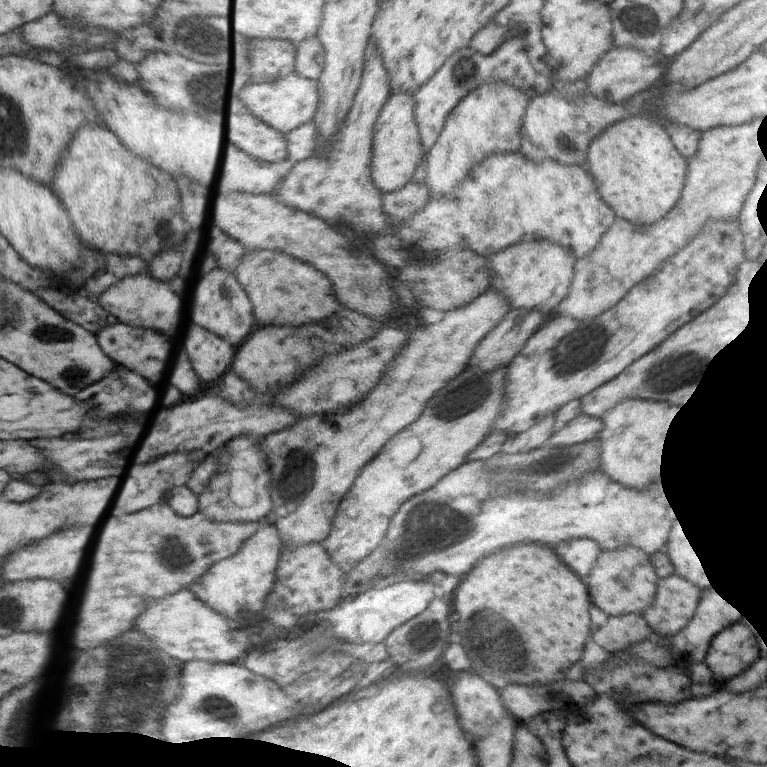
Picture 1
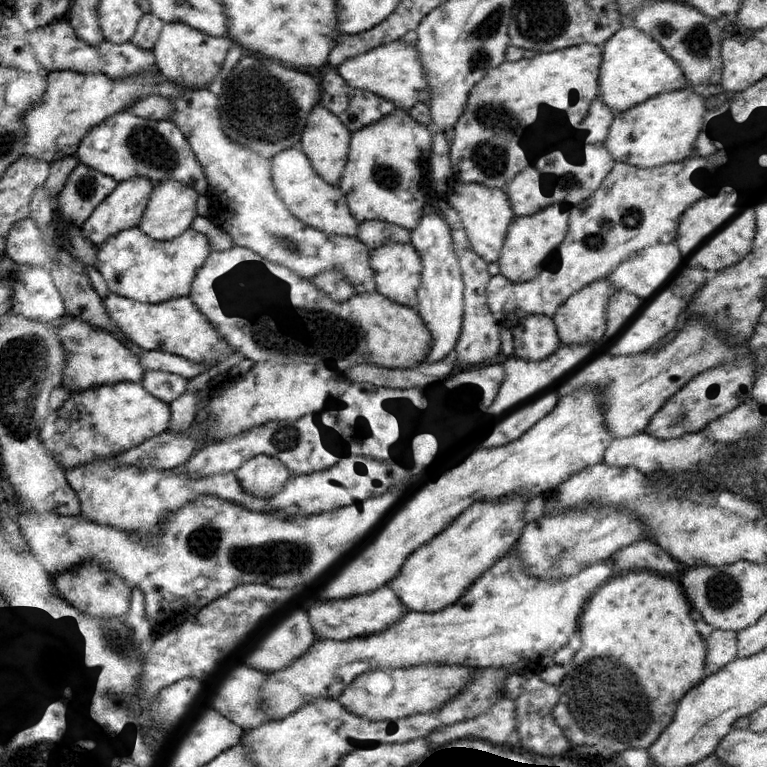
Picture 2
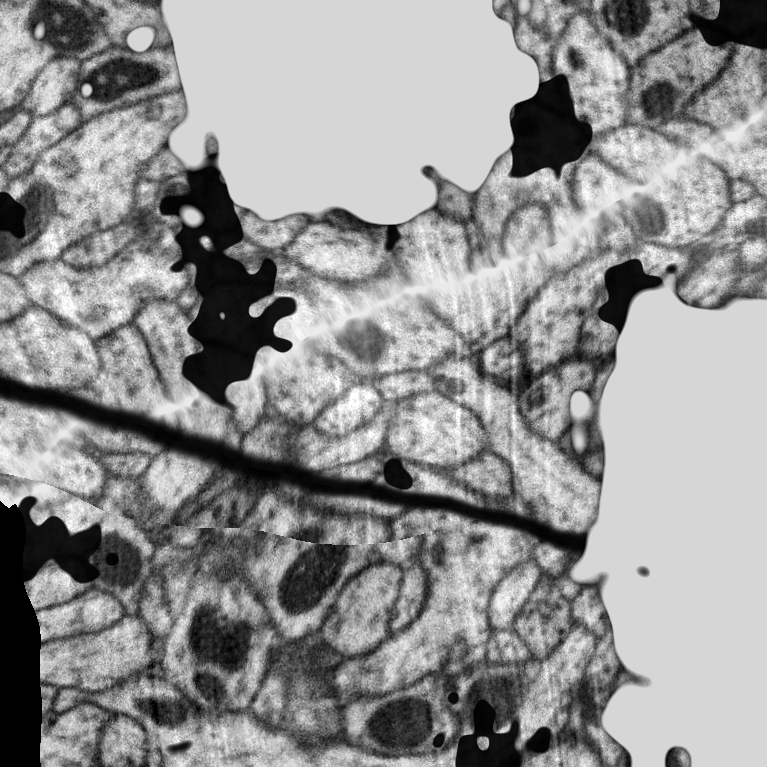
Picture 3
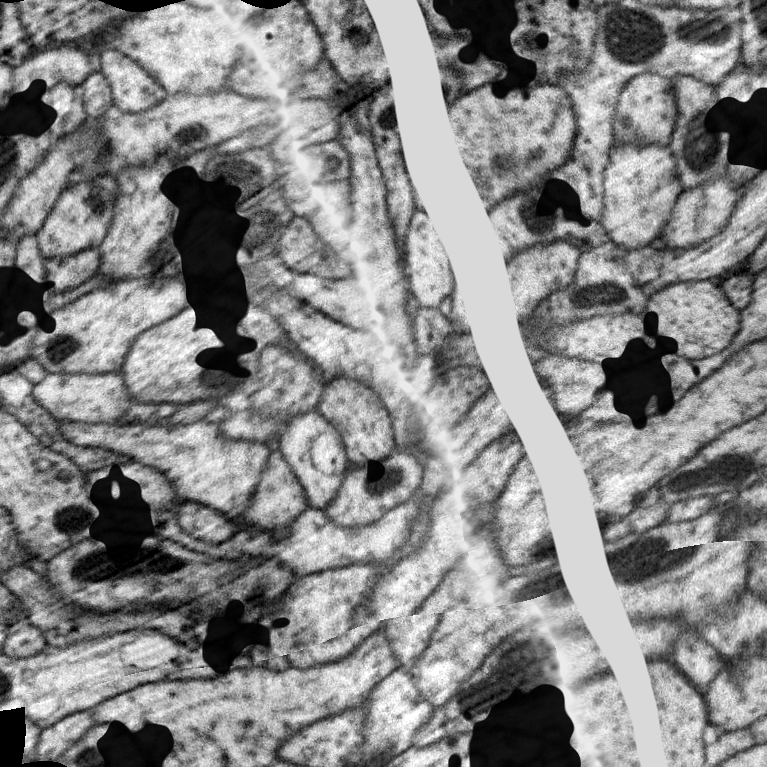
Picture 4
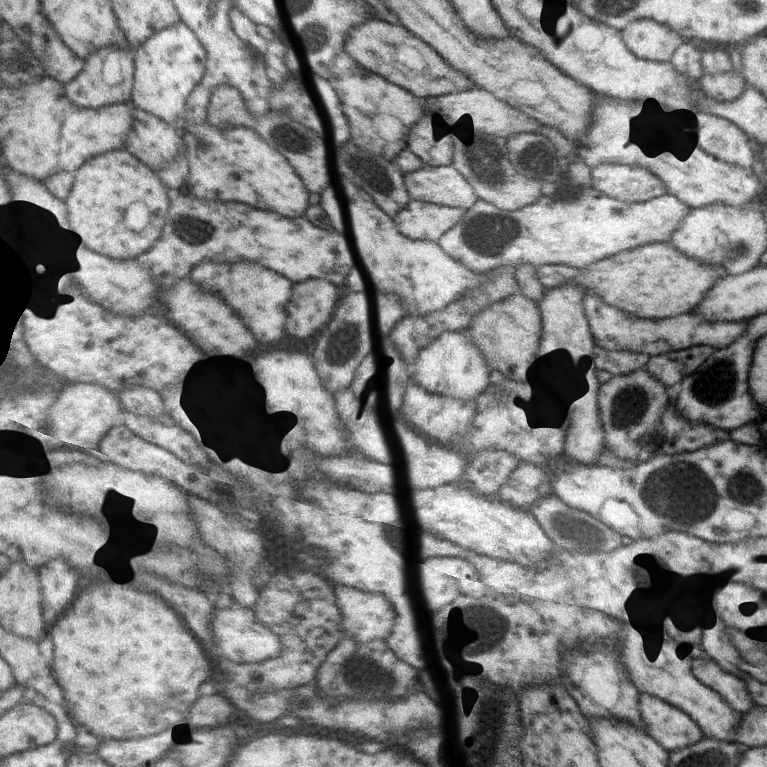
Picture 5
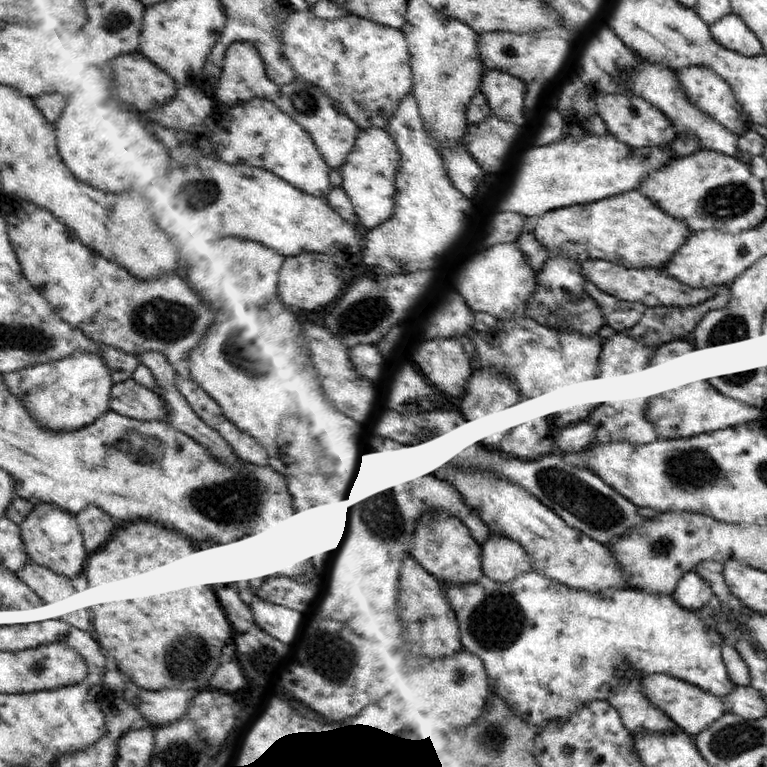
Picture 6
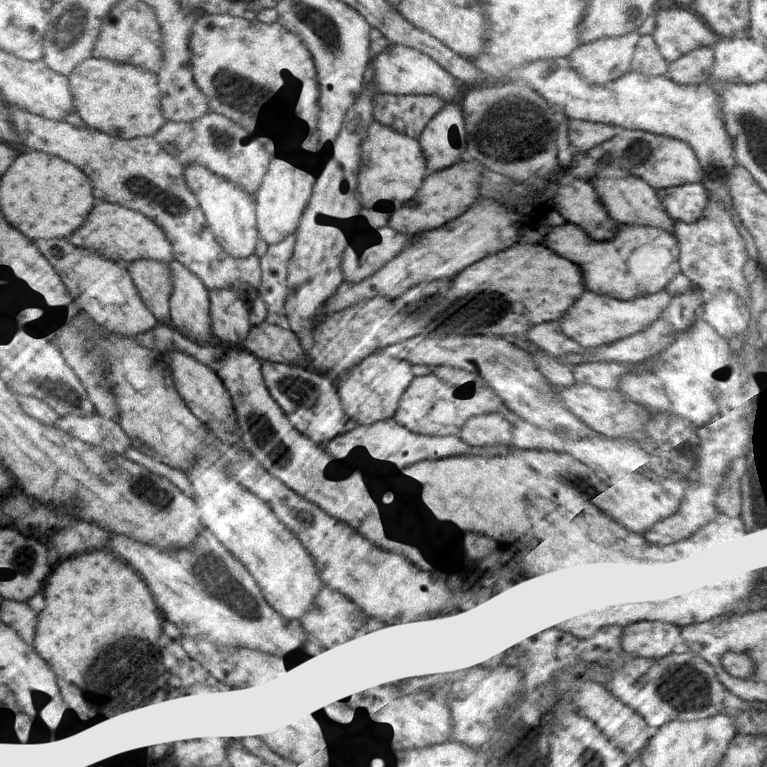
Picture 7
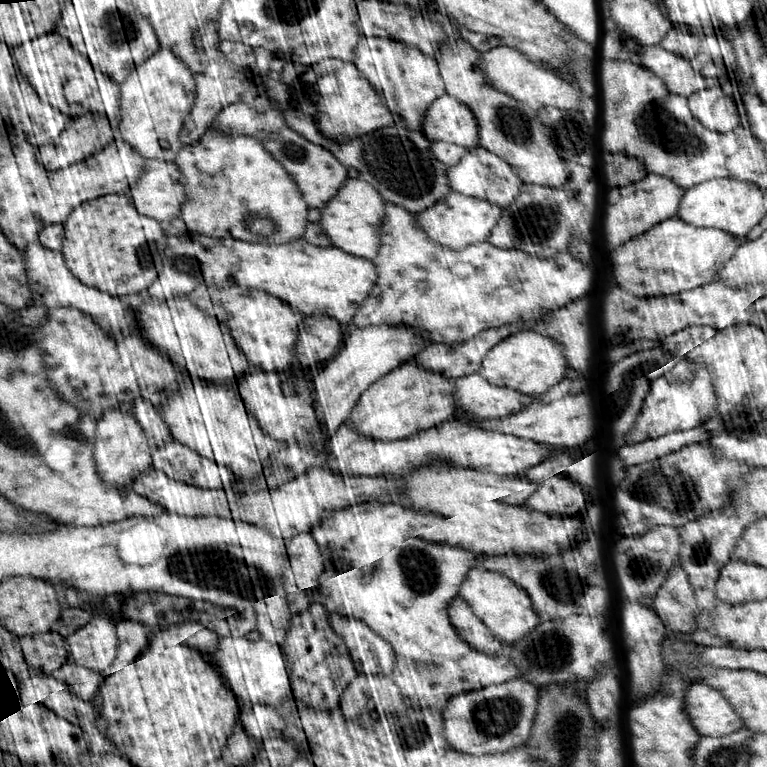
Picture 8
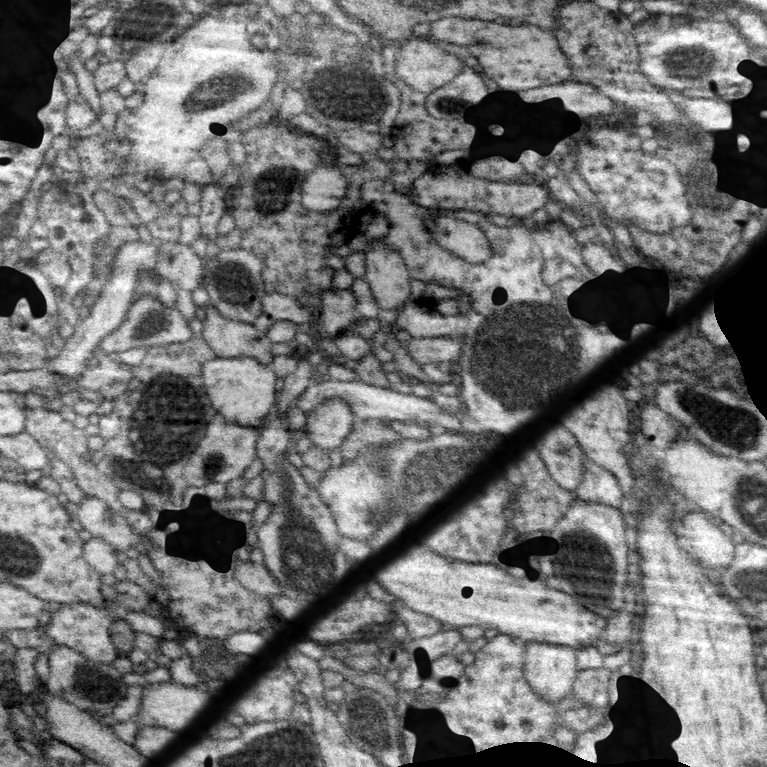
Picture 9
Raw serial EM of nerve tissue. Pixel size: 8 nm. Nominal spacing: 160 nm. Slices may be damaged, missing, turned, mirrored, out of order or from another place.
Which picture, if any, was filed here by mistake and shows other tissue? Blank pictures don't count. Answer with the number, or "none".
9

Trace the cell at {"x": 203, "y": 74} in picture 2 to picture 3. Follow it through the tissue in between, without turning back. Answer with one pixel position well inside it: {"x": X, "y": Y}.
{"x": 55, "y": 88}

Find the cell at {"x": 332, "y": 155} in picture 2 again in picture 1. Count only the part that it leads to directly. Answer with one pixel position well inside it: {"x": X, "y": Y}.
{"x": 273, "y": 59}

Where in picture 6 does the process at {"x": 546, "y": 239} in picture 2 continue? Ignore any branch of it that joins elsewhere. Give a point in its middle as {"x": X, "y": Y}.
{"x": 256, "y": 134}

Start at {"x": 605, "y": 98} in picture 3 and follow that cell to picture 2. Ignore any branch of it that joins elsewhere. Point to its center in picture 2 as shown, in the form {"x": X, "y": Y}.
{"x": 663, "y": 130}

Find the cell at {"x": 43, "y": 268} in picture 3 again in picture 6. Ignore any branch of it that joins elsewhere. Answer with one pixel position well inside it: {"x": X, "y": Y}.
{"x": 579, "y": 170}

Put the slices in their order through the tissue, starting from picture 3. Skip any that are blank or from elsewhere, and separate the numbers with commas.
3, 8, 5, 6, 1, 4, 7, 2

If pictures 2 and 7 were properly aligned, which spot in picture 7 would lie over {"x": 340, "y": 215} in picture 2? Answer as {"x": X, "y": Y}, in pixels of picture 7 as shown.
{"x": 413, "y": 210}

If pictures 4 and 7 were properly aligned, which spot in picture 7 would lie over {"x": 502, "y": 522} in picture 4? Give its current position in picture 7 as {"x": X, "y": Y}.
{"x": 179, "y": 421}

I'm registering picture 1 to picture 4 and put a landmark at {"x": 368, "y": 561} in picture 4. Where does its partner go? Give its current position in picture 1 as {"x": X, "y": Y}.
{"x": 306, "y": 413}

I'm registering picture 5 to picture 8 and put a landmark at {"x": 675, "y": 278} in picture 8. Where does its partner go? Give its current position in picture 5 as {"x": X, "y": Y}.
{"x": 688, "y": 299}

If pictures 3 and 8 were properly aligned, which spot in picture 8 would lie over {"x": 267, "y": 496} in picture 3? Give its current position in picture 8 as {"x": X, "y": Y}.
{"x": 585, "y": 520}

